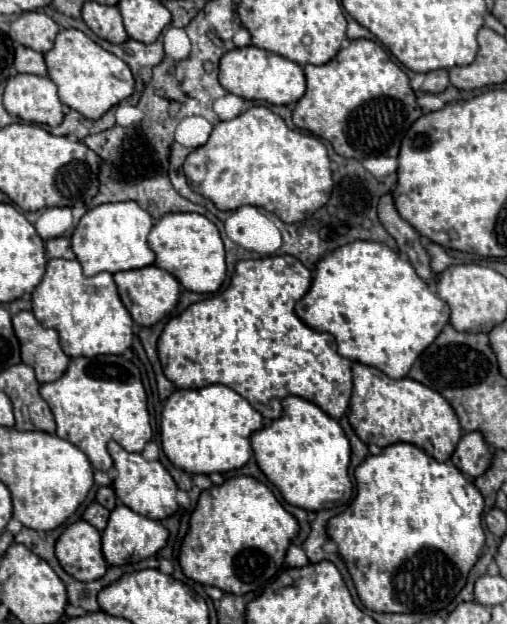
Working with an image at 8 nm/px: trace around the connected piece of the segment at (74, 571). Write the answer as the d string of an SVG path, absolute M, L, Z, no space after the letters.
M86 520L70 524L56 542L56 558L62 568L80 582L92 582L106 574L100 532Z

